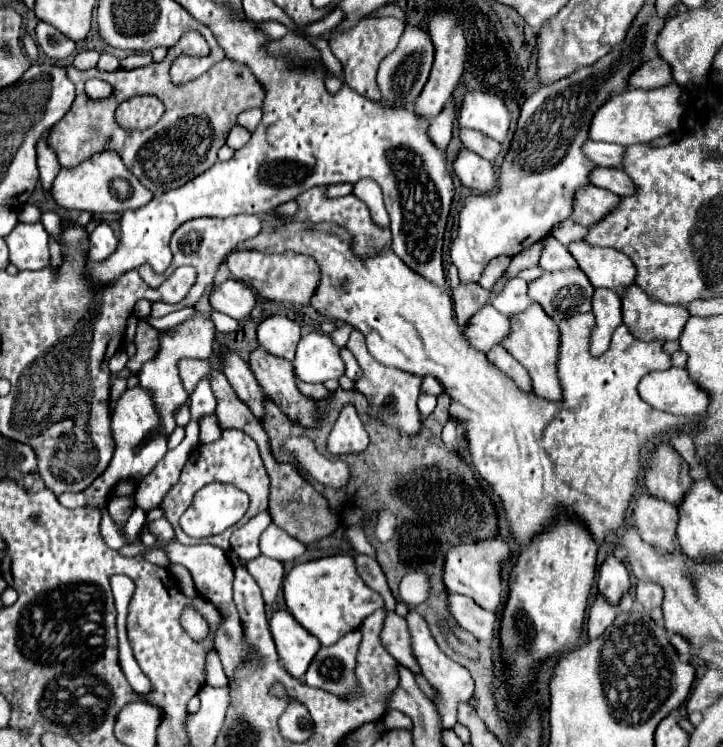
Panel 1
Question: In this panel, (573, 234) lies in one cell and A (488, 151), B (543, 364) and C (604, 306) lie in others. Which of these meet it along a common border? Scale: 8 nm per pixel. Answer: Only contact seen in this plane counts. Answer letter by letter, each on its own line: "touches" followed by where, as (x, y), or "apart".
A: apart
B: apart
C: apart

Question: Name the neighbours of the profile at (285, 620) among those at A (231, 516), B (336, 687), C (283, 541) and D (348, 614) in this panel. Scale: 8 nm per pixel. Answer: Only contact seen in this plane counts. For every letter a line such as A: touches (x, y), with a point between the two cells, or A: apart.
A: apart
B: touches (310, 663)
C: apart
D: touches (304, 627)

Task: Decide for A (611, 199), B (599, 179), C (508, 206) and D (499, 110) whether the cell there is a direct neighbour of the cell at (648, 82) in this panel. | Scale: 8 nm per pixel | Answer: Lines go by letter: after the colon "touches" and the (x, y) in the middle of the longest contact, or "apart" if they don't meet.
A: apart
B: apart
C: touches (638, 68)
D: apart

